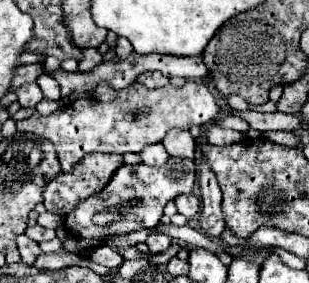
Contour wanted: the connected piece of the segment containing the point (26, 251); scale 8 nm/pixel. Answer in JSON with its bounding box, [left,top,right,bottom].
[17,235,41,265]

